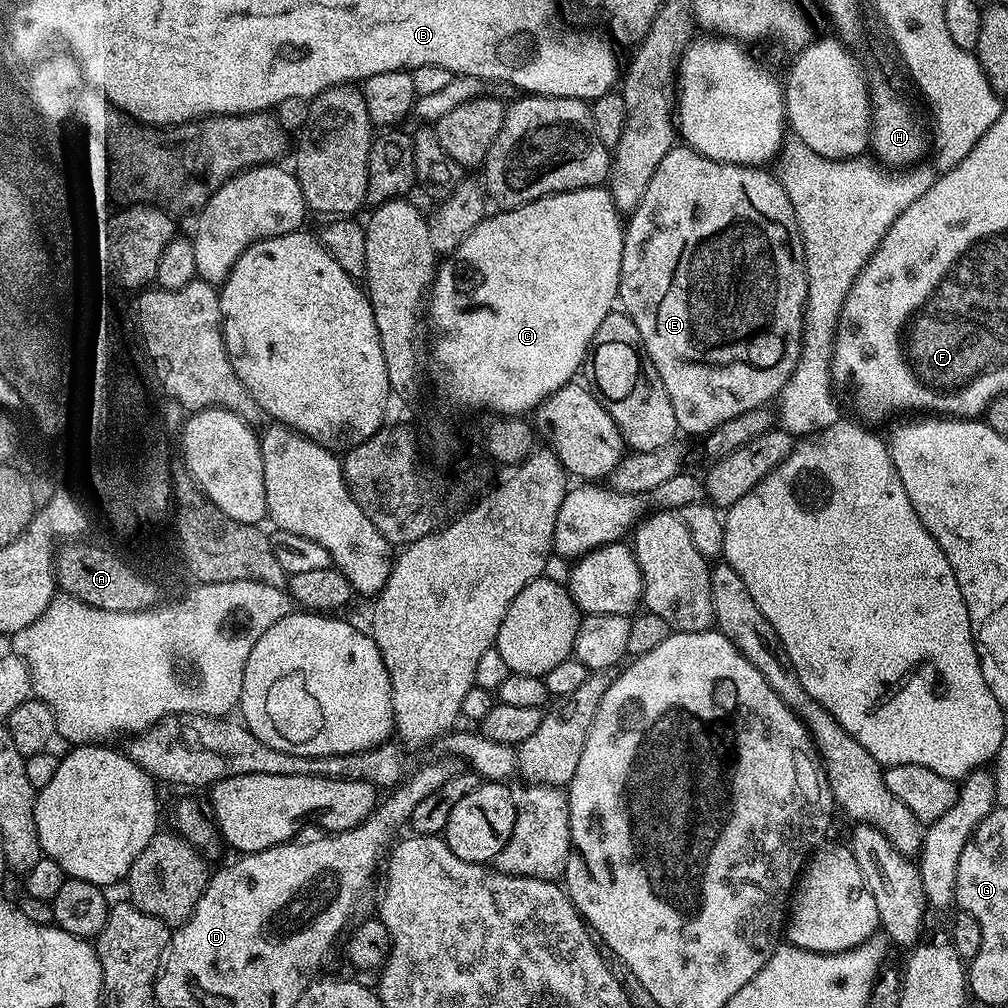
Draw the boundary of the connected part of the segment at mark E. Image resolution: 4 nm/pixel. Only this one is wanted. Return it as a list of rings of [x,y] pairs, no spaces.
[[[673,146],[666,158],[658,162],[658,170],[654,170],[654,178],[650,178],[646,194],[642,194],[642,202],[626,220],[618,304],[632,319],[634,326],[638,326],[638,334],[642,334],[646,354],[658,370],[658,378],[662,378],[666,394],[670,394],[670,406],[674,406],[676,426],[681,433],[707,434],[746,410],[765,407],[769,403],[767,400],[773,401],[784,388],[800,357],[804,335],[804,303],[808,293],[804,243],[798,230],[794,206],[790,206],[790,198],[786,198],[786,190],[773,173],[771,176],[764,170],[751,164],[727,164],[708,158],[693,148]]]

